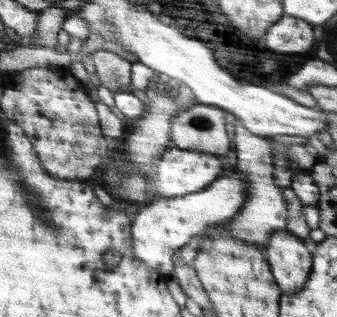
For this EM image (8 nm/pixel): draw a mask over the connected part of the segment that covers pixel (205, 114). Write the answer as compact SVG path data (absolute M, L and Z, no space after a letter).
M206 104L186 108L184 114L174 120L173 141L176 140L176 144L186 150L226 156L232 150L226 113L218 106Z

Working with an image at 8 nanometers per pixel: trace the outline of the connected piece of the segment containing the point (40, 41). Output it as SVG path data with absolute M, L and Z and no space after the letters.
M52 4L50 8L40 12L39 38L36 41L22 39L20 46L59 48L58 36L64 28L64 21L70 17L72 10Z

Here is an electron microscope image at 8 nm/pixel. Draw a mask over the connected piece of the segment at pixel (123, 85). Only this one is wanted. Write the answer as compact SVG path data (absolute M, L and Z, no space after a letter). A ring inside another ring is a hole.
M97 51L94 59L101 84L110 91L118 93L118 90L127 90L132 84L135 64L130 60L111 51Z

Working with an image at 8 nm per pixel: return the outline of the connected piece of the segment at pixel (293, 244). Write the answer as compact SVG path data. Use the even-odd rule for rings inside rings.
M287 229L272 234L272 246L266 246L276 270L276 282L286 294L300 293L311 276L312 256L304 242Z

